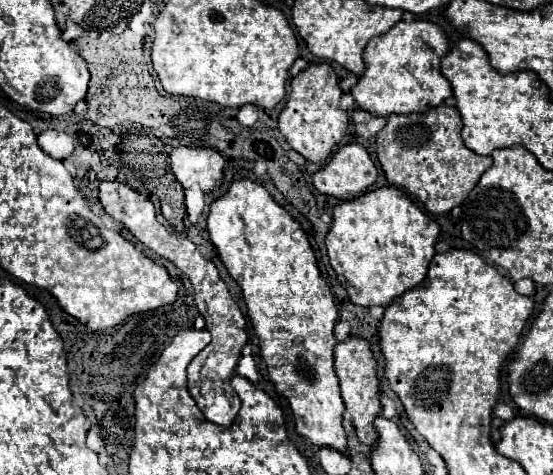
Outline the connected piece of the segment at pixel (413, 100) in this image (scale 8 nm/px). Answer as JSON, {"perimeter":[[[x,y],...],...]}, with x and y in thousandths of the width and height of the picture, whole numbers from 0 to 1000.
{"perimeter":[[[747,42],[747,46],[718,46],[703,67],[675,80],[660,101],[660,131],[664,147],[649,160],[649,173],[635,185],[635,198],[649,227],[671,236],[678,244],[703,244],[703,240],[747,240],[747,236],[772,236],[779,223],[801,219],[808,206],[819,202],[819,185],[812,168],[797,156],[797,122],[816,109],[816,84],[790,51],[772,42]]]}

